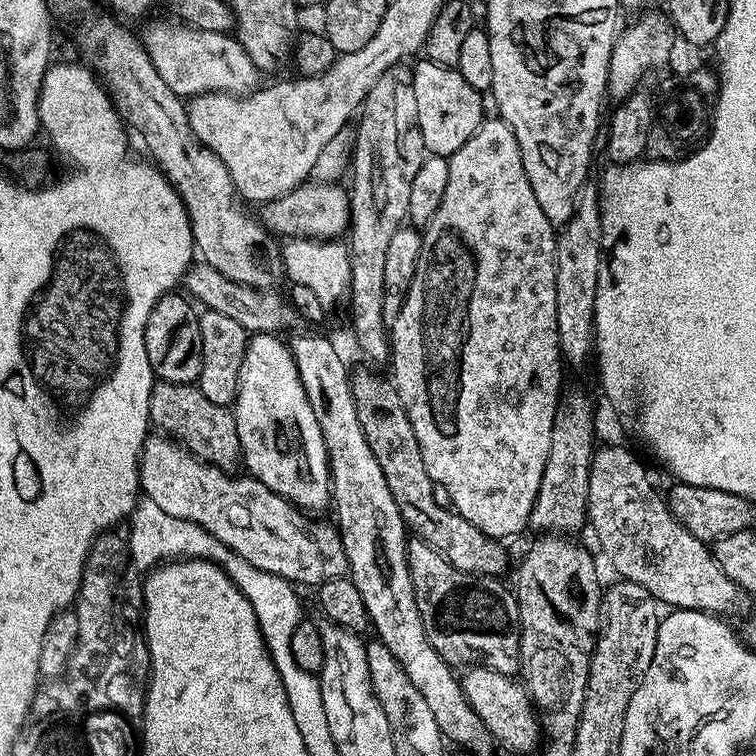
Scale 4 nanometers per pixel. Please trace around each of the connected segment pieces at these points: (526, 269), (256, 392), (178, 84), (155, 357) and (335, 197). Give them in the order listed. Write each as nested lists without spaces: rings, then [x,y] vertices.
[[[499,118],[484,119],[474,134],[470,134],[470,138],[462,142],[456,153],[447,159],[449,181],[442,202],[428,224],[422,228],[424,241],[418,254],[416,273],[408,291],[404,293],[398,318],[390,326],[390,379],[398,390],[398,398],[402,398],[410,426],[414,426],[414,438],[418,438],[422,462],[426,462],[432,483],[442,489],[443,495],[445,492],[452,499],[451,507],[490,537],[516,536],[523,528],[529,527],[528,519],[534,498],[538,496],[542,470],[550,454],[550,430],[554,426],[556,406],[562,399],[558,302],[554,302],[554,254],[558,232],[546,214],[542,214],[542,206],[538,206],[538,198],[534,198],[534,190],[530,190],[530,178],[526,178],[526,166],[522,166],[522,154],[518,150],[518,138],[514,138],[514,130],[510,130],[506,121]]]
[[[257,332],[248,337],[234,401],[242,464],[248,467],[245,468],[247,475],[274,490],[274,494],[286,498],[305,513],[320,514],[320,511],[327,509],[330,504],[326,442],[322,438],[322,430],[318,430],[318,418],[314,418],[314,410],[310,410],[302,378],[298,378],[298,366],[292,357],[292,349],[285,341],[283,344],[280,340],[283,339],[279,335],[270,332]]]
[[[168,20],[154,21],[142,33],[142,43],[150,62],[154,62],[154,70],[162,74],[162,82],[166,82],[174,94],[181,98],[201,96],[207,92],[246,96],[256,91],[262,73],[235,35],[189,28],[186,24]]]
[[[173,290],[167,296],[161,298],[150,312],[150,318],[146,324],[146,356],[150,358],[152,374],[156,380],[165,380],[175,384],[196,384],[202,374],[202,330],[200,329],[200,317],[193,301],[187,295]]]
[[[338,183],[299,184],[297,188],[290,190],[290,194],[267,201],[261,207],[264,209],[258,212],[258,219],[276,238],[304,237],[310,240],[335,241],[347,233],[352,223],[348,192],[340,189],[336,184]]]

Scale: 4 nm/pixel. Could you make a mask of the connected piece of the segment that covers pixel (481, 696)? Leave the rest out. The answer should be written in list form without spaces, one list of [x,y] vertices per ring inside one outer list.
[[[471,665],[463,672],[465,674],[460,678],[463,693],[466,694],[471,709],[481,718],[489,737],[512,754],[528,754],[532,750],[534,752],[540,744],[539,716],[536,715],[523,683],[500,671],[480,665]]]

